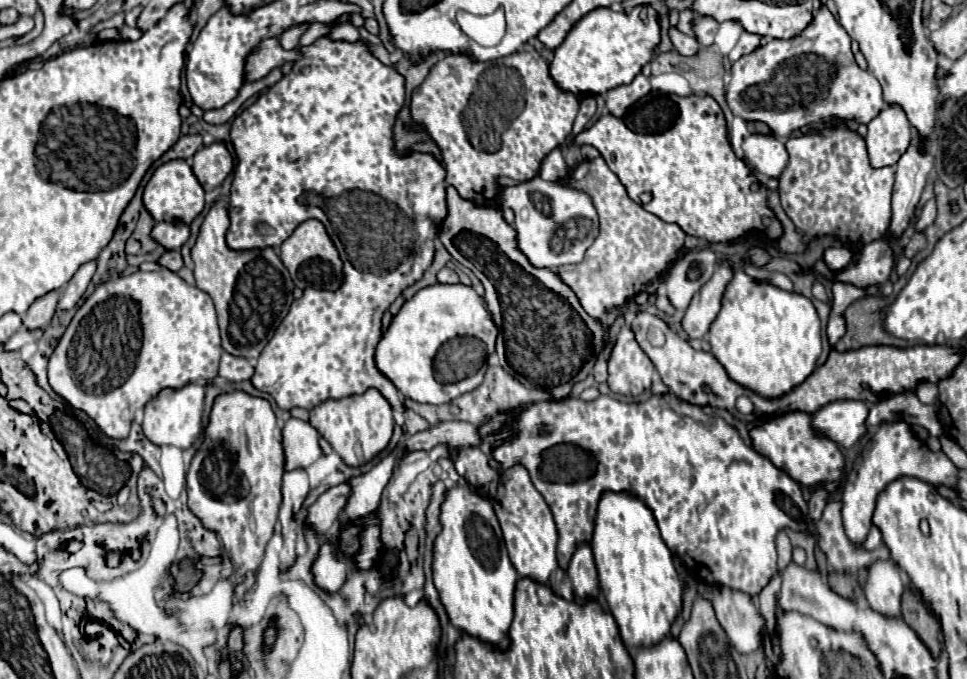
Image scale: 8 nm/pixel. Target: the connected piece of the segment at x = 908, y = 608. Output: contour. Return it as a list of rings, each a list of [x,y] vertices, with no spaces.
[[[905,590],[901,606],[903,606],[903,620],[907,622],[907,626],[911,626],[915,634],[919,634],[923,644],[931,650],[931,656],[939,656],[941,642],[937,640],[937,630],[939,630],[937,618],[929,612],[923,600],[915,596],[911,590]]]

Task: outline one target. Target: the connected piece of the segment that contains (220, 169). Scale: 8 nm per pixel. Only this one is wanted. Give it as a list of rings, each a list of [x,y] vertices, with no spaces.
[[[213,142],[211,146],[203,146],[193,156],[193,172],[205,192],[211,192],[223,184],[223,180],[233,170],[233,156],[231,152],[221,144]]]

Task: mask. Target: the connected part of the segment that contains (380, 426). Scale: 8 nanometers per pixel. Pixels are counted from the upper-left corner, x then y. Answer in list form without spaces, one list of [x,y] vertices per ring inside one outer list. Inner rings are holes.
[[[371,388],[363,394],[347,396],[341,400],[327,400],[311,410],[309,420],[319,434],[327,438],[333,450],[345,460],[349,466],[363,466],[375,454],[379,454],[391,440],[393,434],[393,410],[389,402],[379,394],[379,390]]]

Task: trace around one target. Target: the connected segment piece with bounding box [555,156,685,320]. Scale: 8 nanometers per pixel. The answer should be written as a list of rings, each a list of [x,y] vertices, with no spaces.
[[[601,156],[575,166],[567,174],[565,184],[585,192],[593,200],[593,206],[599,214],[599,234],[587,248],[583,262],[559,266],[555,268],[555,274],[559,274],[559,278],[563,278],[563,282],[575,290],[583,310],[597,320],[607,310],[635,298],[635,294],[639,294],[653,278],[657,278],[683,246],[685,232],[677,224],[667,224],[635,204]]]

